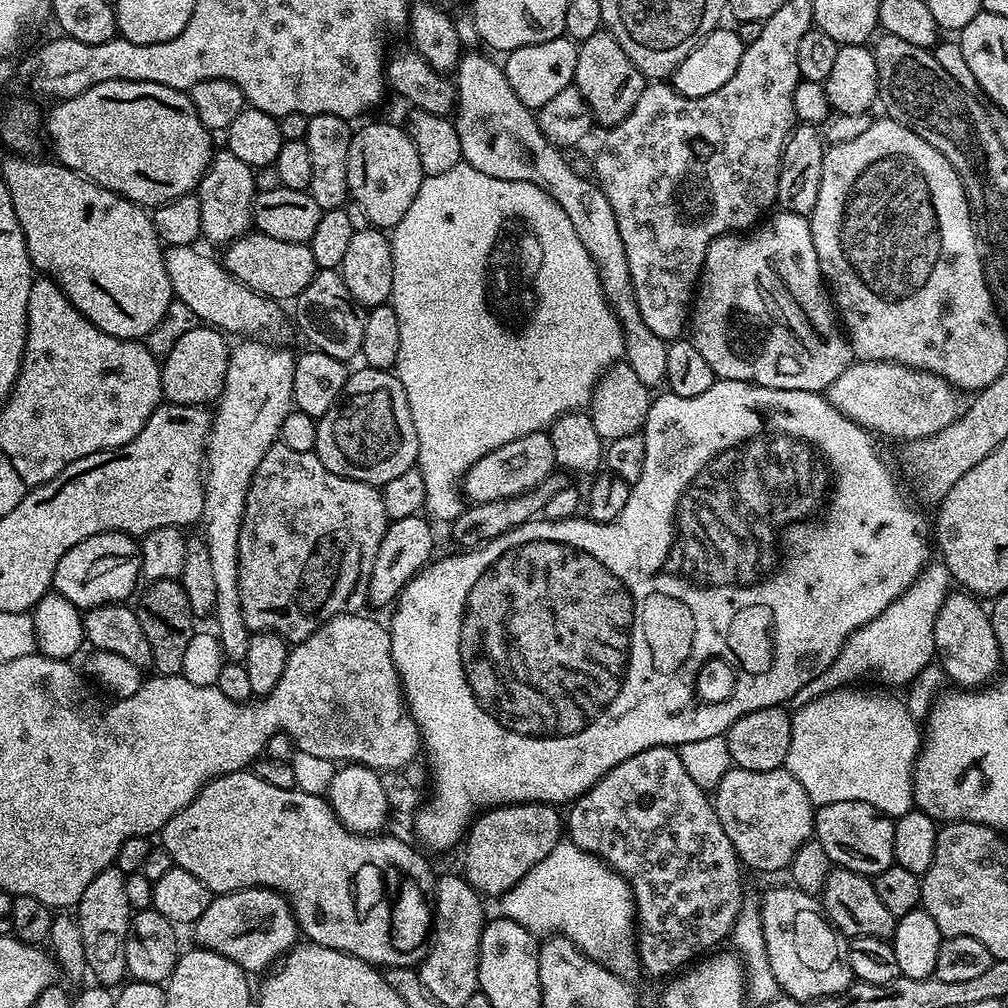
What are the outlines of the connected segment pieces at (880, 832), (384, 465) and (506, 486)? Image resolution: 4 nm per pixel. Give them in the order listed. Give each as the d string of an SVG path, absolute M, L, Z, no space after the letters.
M830 802L816 808L816 822L814 825L815 839L820 841L822 850L830 857L833 865L846 870L854 870L858 874L875 878L882 874L894 862L894 820L880 812L873 804L866 802Z
M360 366L357 372L355 369L349 375L346 386L334 406L330 406L330 410L326 410L326 414L319 417L316 429L316 457L322 462L322 466L326 466L326 470L339 476L383 486L390 482L390 478L398 478L398 474L417 467L418 434L414 430L414 418L410 414L406 390L395 371L367 366Z
M547 431L526 434L478 458L478 462L474 462L474 466L470 466L470 470L464 475L462 492L472 504L494 502L498 498L526 494L526 490L534 490L534 486L542 483L556 467L554 446L550 442Z

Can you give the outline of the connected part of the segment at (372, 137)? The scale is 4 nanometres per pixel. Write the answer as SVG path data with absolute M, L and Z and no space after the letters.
M364 124L353 131L348 159L348 195L355 204L366 210L371 227L391 230L398 222L402 222L402 214L410 210L410 202L414 202L418 186L422 186L424 178L418 150L414 150L414 142L410 142L407 131L401 125L399 128L396 124Z

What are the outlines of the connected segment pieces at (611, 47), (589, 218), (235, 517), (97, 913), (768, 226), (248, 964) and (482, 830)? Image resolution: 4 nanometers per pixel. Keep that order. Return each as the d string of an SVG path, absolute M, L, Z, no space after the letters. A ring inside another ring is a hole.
M606 30L590 34L590 38L579 41L576 53L578 62L574 87L582 94L582 98L586 98L593 121L597 125L604 124L605 129L613 128L626 118L626 114L630 114L630 110L634 110L634 102L642 98L646 78L638 70L638 66L634 66L630 58L626 58L626 50L618 46L618 38L614 38Z
M465 51L454 73L457 87L454 123L458 142L462 142L463 163L474 166L474 170L482 174L490 174L490 178L528 180L549 192L554 202L566 210L566 218L574 222L574 231L582 246L586 246L586 254L590 254L598 270L608 304L624 331L624 360L649 390L659 389L666 381L668 344L642 322L642 310L638 310L638 298L630 278L630 262L626 262L626 246L622 246L618 218L614 218L614 209L606 202L606 194L602 194L599 184L579 176L564 161L565 153L542 134L533 109L527 108L522 98L514 94L514 86L510 86L503 67L478 51Z
M244 338L240 345L231 349L226 370L226 382L219 400L214 404L212 429L208 431L208 447L206 449L206 471L204 478L204 514L202 525L204 545L210 550L210 563L214 582L218 582L218 598L214 613L214 631L220 638L220 645L224 648L224 659L228 662L243 661L248 649L250 635L246 626L246 618L242 614L242 598L238 594L238 534L242 534L242 518L246 506L246 494L258 464L266 458L266 450L277 443L282 421L286 414L293 411L292 391L294 390L294 366L296 356L288 353L284 348L276 348L275 343Z
M113 866L102 870L90 886L86 886L86 894L82 894L74 912L80 922L82 930L82 946L86 946L86 962L89 973L97 976L99 983L104 986L119 985L125 979L126 966L126 938L128 927L132 924L134 909L130 902L126 902L125 873L119 872L119 867Z
M777 211L777 216L769 215L759 226L753 227L747 234L729 234L715 236L710 242L708 253L704 259L702 275L698 281L698 291L694 296L694 307L690 312L690 339L694 346L706 358L710 370L714 370L717 378L722 380L747 380L754 384L761 384L763 388L781 388L782 390L806 390L807 392L823 393L853 363L854 353L847 335L838 323L838 313L822 283L818 250L814 250L812 225L809 217L799 216L793 212Z
M243 888L213 895L206 914L196 920L194 931L199 947L222 954L222 958L234 962L245 974L267 973L298 940L292 906L286 896L272 888Z
M502 804L481 811L463 841L464 869L462 875L485 897L505 896L554 846L562 842L566 824L559 807L551 804ZM561 832L561 836L560 836Z

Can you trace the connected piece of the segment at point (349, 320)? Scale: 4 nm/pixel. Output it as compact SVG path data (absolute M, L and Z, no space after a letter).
M319 269L316 277L310 282L310 286L306 286L306 290L302 290L297 294L294 307L296 307L296 324L300 327L301 334L312 343L309 345L315 351L325 352L326 354L330 354L330 358L338 358L345 362L351 361L351 356L354 356L354 358L360 356L362 334L366 331L366 318L368 317L368 313L364 305L356 301L354 294L350 294L346 282L341 278L337 269Z

